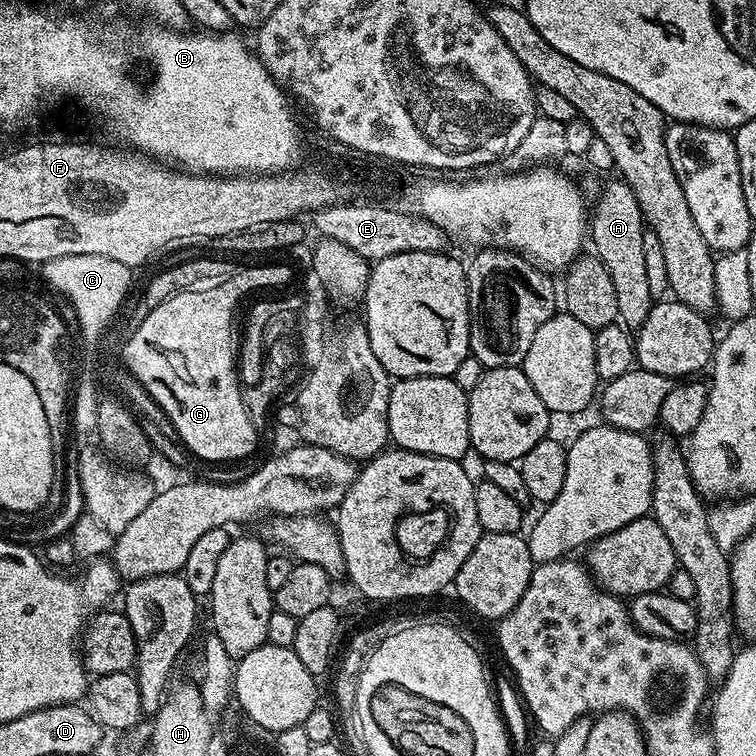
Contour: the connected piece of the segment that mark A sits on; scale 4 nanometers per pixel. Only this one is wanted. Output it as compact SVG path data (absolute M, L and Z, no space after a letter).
M613 178L600 192L596 200L596 210L590 214L590 248L599 258L614 282L614 295L618 298L618 320L629 330L638 330L646 322L654 303L646 278L645 254L642 247L646 229L644 215L634 190L625 180Z

